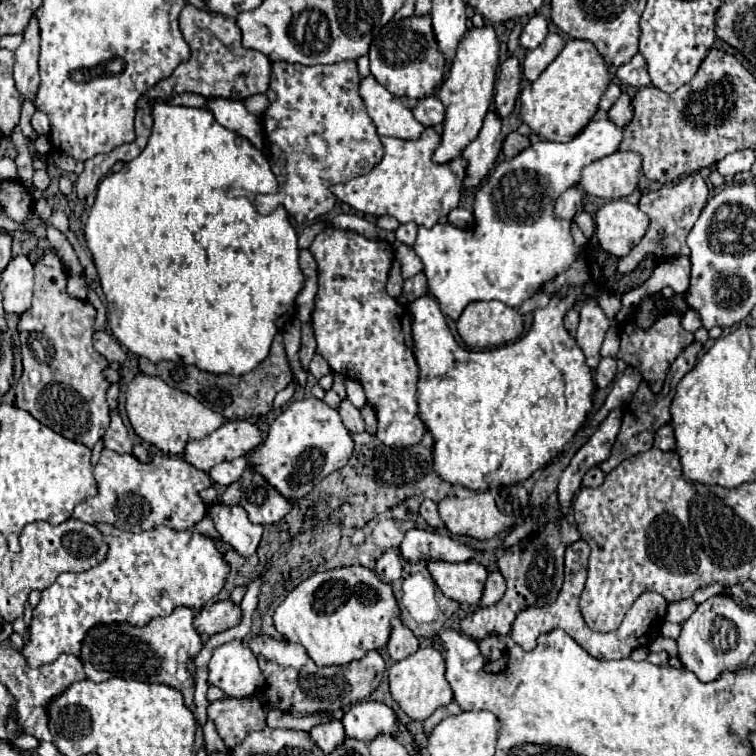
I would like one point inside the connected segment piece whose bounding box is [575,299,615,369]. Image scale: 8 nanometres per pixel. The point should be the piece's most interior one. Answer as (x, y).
(593, 324)

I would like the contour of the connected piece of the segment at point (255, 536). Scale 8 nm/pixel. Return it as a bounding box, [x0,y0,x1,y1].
[209,503,263,557]

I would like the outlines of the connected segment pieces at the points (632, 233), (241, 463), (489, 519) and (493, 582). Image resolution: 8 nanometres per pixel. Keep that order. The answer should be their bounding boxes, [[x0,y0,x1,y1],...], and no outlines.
[[595,199,649,257],[209,457,247,487],[439,491,515,539],[473,571,507,609]]

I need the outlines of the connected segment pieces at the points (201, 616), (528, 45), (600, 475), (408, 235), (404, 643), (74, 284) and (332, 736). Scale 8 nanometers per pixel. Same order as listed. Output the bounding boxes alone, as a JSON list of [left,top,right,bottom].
[[195,601,241,635],[519,13,549,49],[581,467,605,487],[395,223,417,245],[387,627,419,661],[67,275,87,299],[309,721,345,755]]

